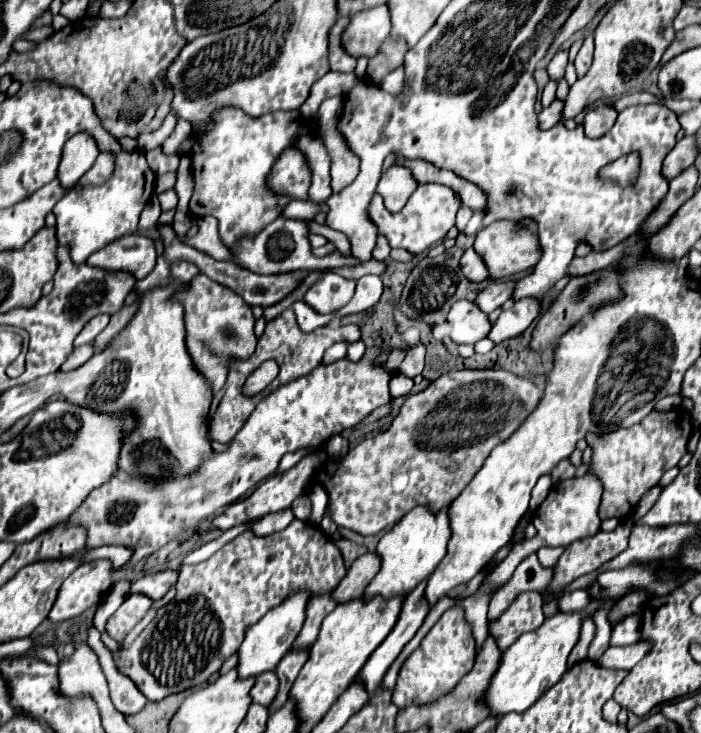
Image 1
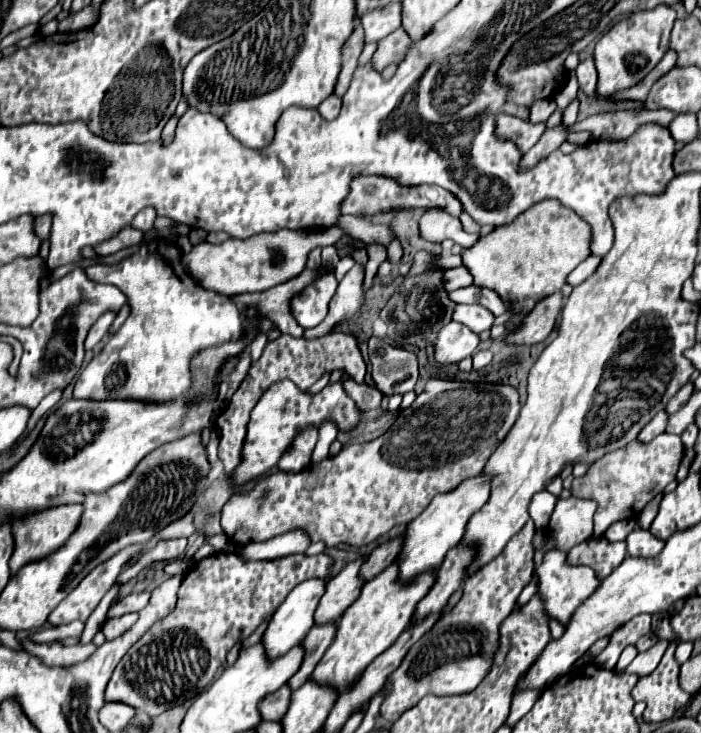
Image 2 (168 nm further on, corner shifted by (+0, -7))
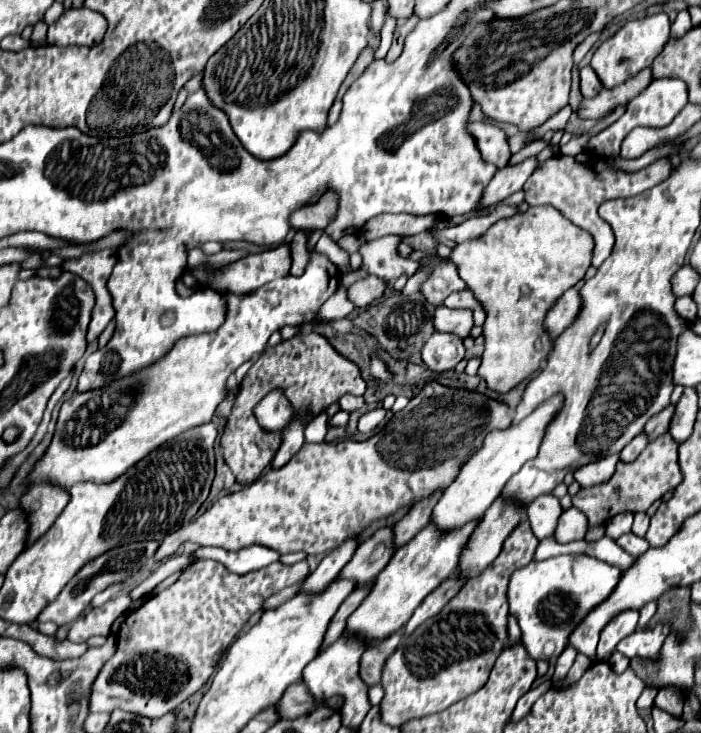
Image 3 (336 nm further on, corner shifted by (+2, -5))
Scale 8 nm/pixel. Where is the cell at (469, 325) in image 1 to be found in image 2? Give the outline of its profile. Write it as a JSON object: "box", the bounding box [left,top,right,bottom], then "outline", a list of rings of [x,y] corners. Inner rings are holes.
{"box":[434,321,478,365],"outline":[[[452,321],[440,329],[434,341],[434,359],[438,365],[460,363],[464,357],[472,355],[478,343],[478,335],[474,335],[462,323]]]}

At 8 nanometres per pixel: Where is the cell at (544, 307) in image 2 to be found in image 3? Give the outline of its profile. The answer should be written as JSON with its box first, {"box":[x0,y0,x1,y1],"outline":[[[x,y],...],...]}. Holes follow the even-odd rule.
{"box":[544,289,580,339],"outline":[[[568,289],[560,299],[552,305],[552,309],[544,317],[546,331],[556,339],[578,315],[580,311],[580,295],[578,289]]]}

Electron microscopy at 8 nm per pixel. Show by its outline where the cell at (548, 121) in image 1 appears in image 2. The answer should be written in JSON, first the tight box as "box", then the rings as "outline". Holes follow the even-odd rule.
{"box":[496,113,546,153],"outline":[[[498,113],[498,119],[496,119],[498,137],[500,139],[510,139],[512,143],[516,143],[518,151],[522,151],[522,153],[526,153],[530,147],[534,147],[538,143],[544,129],[546,129],[544,123],[532,125],[528,121],[522,121],[518,117],[504,115],[504,113]]]}

